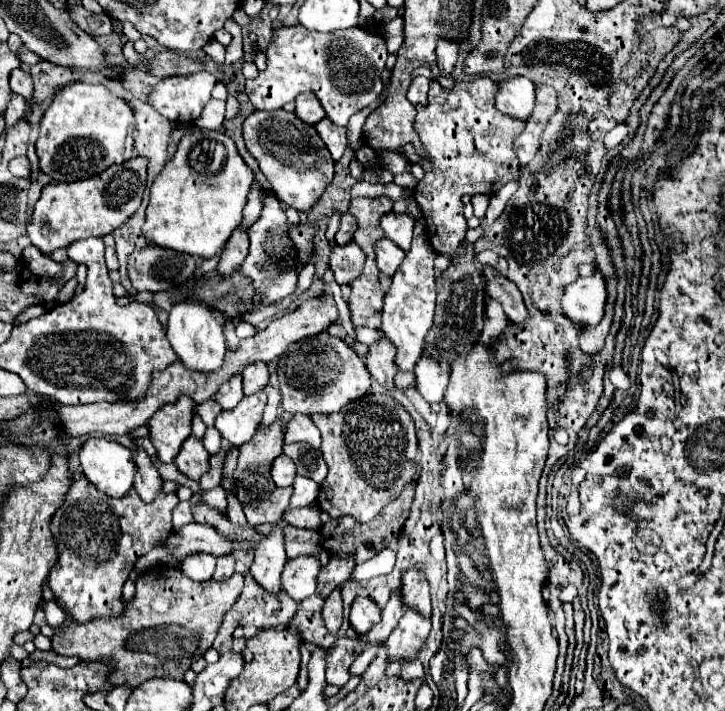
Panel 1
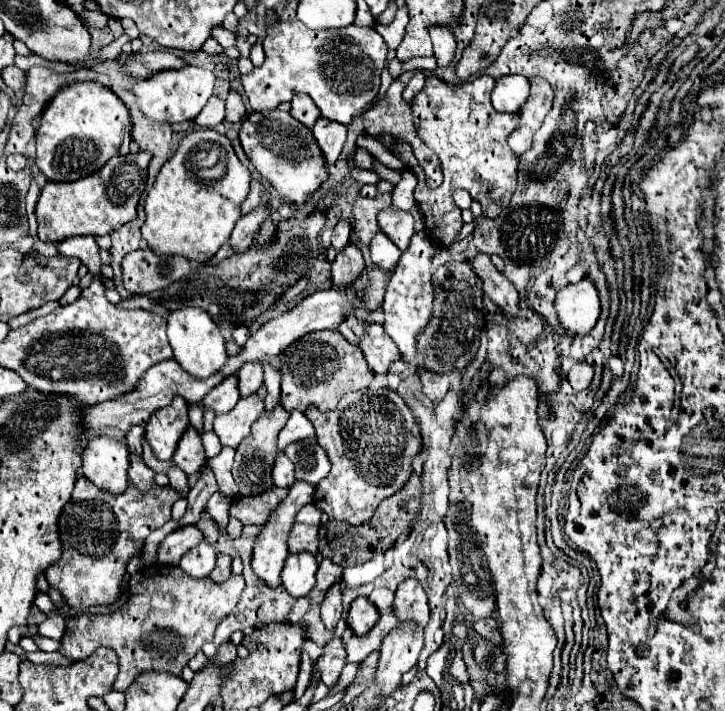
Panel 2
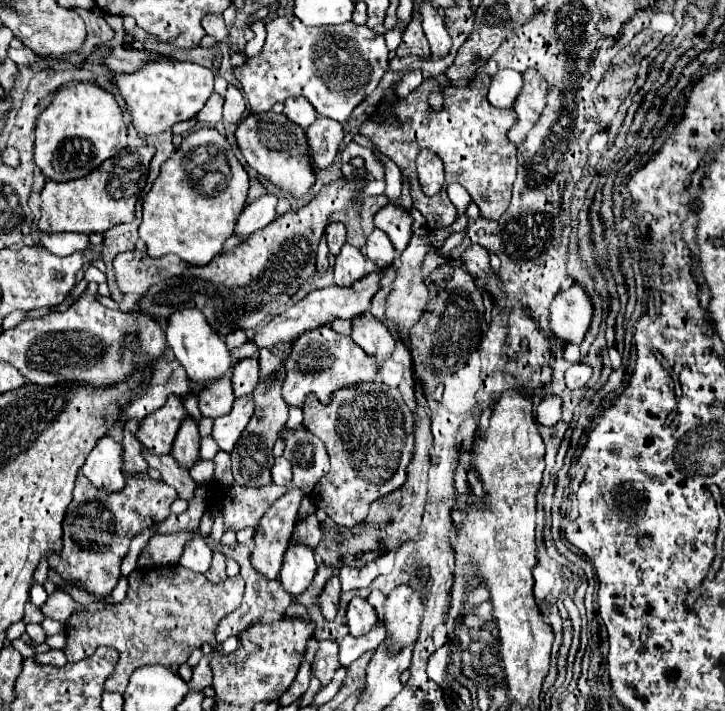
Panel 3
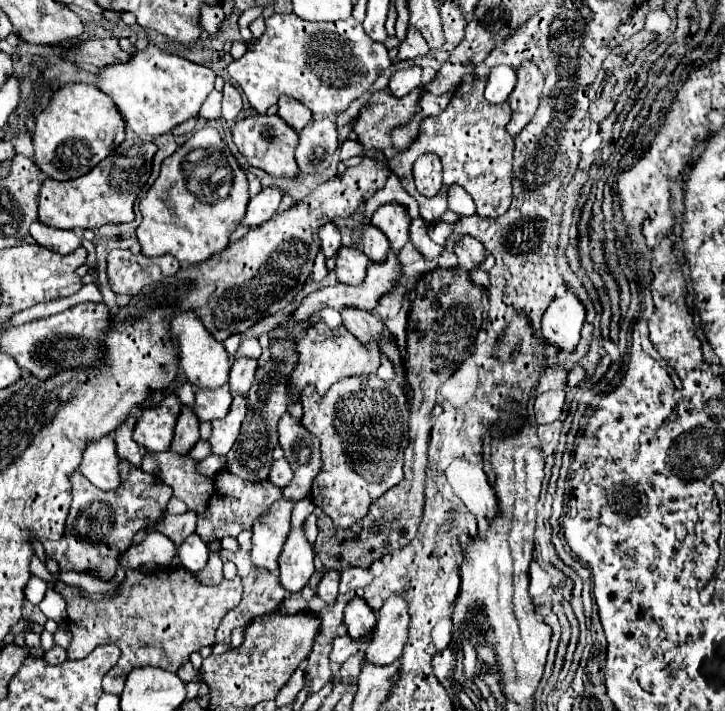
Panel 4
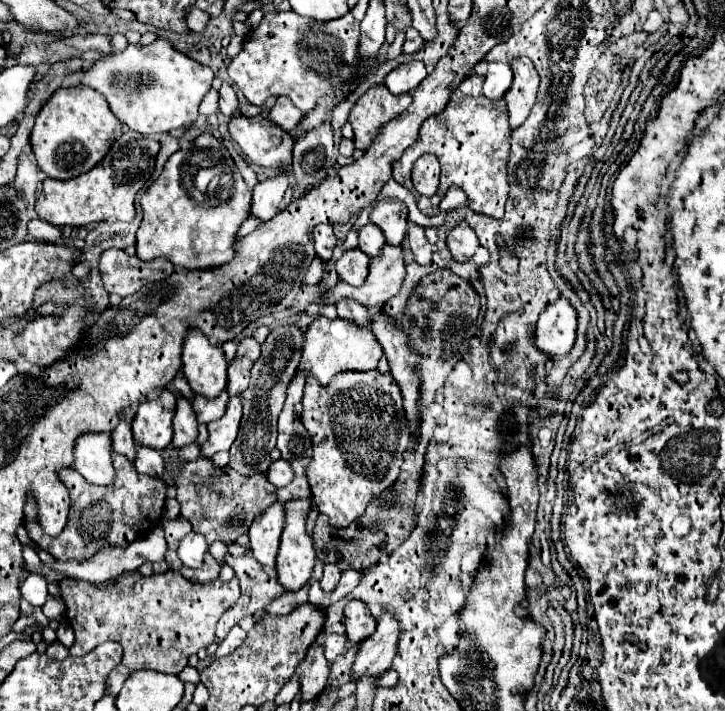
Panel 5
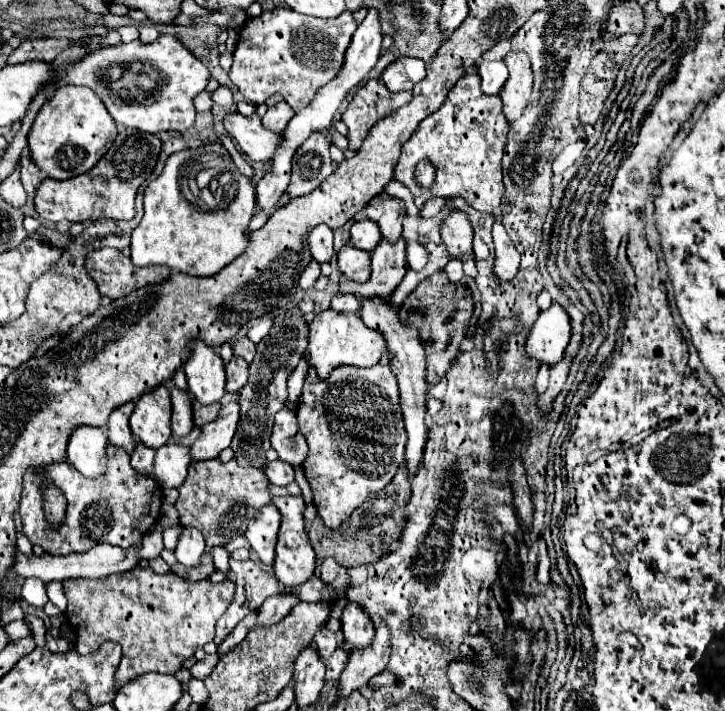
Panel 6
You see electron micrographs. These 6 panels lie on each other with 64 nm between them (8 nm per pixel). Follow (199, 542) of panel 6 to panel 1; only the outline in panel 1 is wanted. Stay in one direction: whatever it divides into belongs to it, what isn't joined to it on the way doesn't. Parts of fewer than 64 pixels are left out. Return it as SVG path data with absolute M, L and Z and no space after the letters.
M198 552L198 554L186 556L182 560L182 564L180 564L180 570L190 580L196 580L196 582L204 582L204 580L212 578L214 568L216 568L216 558L212 554L206 554L206 552Z

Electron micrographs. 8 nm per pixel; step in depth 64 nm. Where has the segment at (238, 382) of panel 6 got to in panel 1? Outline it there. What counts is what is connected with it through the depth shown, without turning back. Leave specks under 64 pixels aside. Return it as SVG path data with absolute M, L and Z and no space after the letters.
M250 364L250 366L244 368L242 386L244 386L246 396L256 394L266 384L268 384L268 368L266 368L266 364Z

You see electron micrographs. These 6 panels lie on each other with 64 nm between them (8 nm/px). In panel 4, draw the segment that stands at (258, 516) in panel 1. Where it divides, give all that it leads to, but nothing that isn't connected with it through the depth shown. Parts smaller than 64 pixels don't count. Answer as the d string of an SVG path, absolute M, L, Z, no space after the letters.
M170 450L154 454L154 458L160 464L160 478L172 488L174 496L188 506L188 510L196 512L198 516L196 532L206 542L222 540L224 536L236 538L242 530L250 530L252 522L260 514L264 514L276 500L282 498L282 490L268 480L244 482L242 478L230 474L228 470L218 472L216 476L204 476L196 470L196 464L198 464L196 460L184 454L174 454Z

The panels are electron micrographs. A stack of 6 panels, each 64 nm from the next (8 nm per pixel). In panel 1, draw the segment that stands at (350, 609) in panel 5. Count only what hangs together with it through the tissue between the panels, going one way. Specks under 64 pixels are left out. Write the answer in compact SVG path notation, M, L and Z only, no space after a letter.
M358 596L352 602L352 610L350 610L352 628L362 636L378 622L380 622L380 608L376 606L376 602L372 602L366 596Z

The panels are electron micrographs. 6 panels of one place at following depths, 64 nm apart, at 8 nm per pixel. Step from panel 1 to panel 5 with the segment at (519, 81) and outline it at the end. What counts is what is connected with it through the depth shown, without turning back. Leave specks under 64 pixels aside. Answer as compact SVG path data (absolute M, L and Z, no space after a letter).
M488 62L488 72L484 76L484 96L490 100L500 100L512 84L512 70L506 62Z

